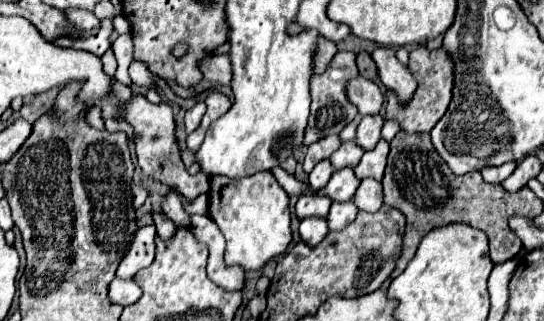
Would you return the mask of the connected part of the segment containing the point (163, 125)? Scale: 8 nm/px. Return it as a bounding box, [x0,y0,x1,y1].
[124,97,210,203]

